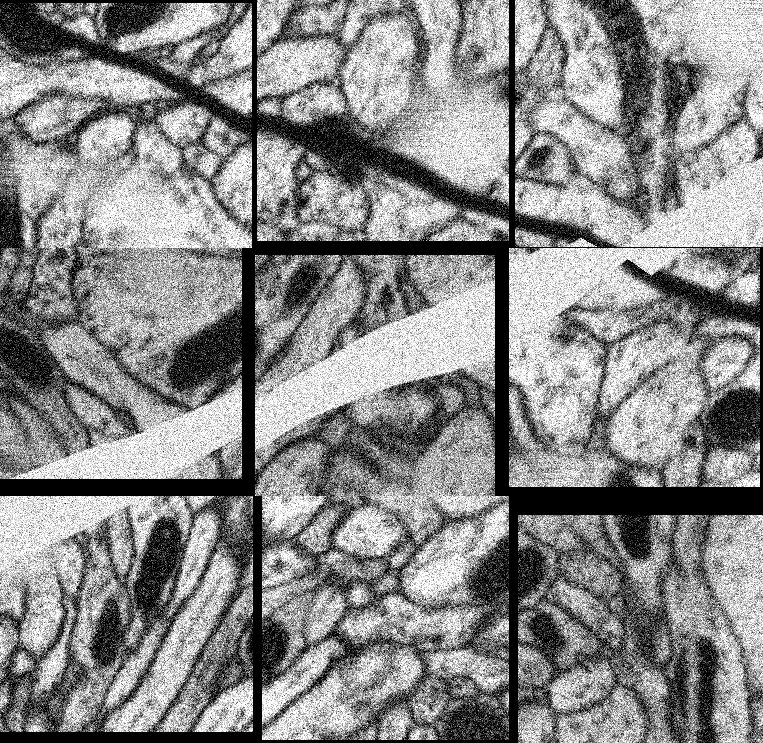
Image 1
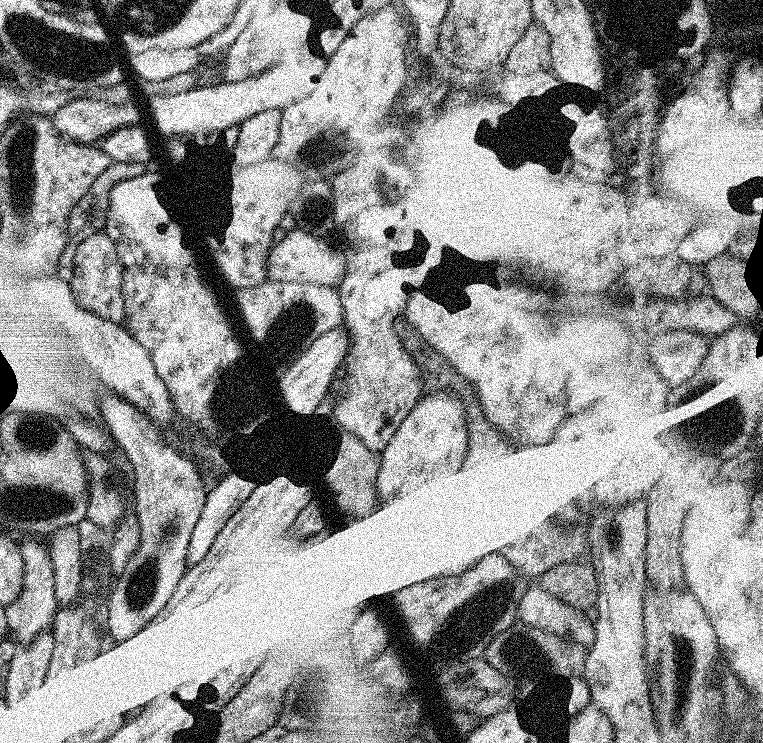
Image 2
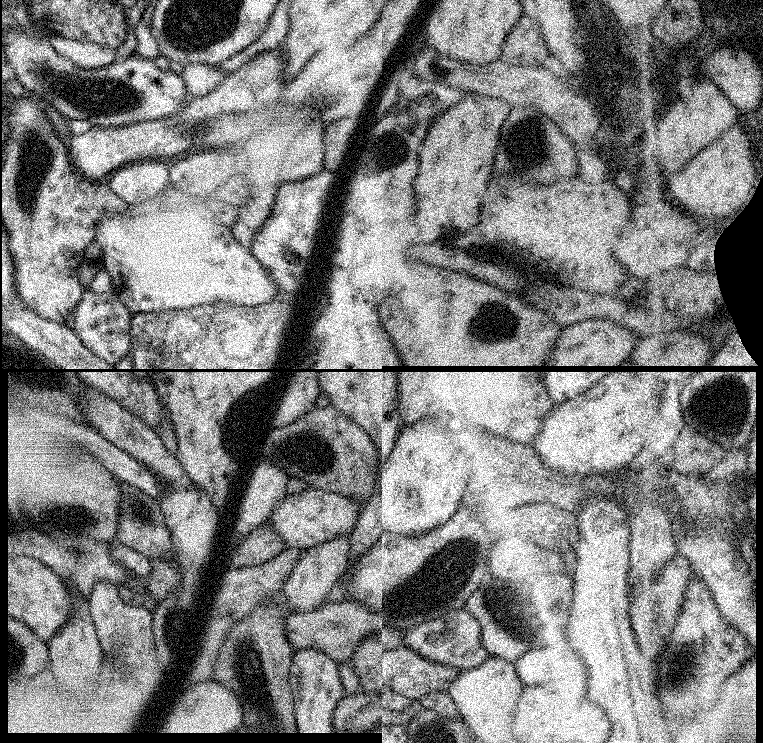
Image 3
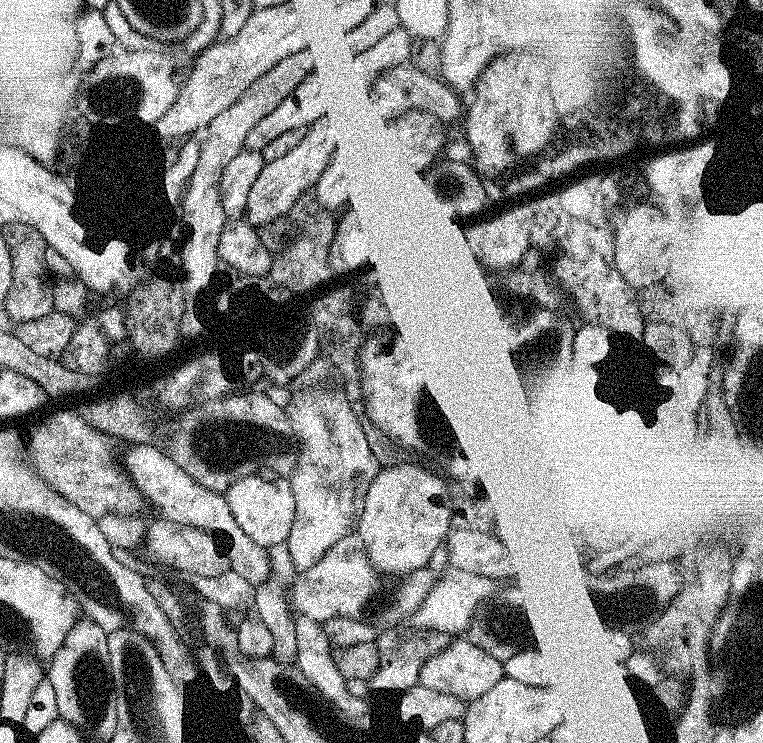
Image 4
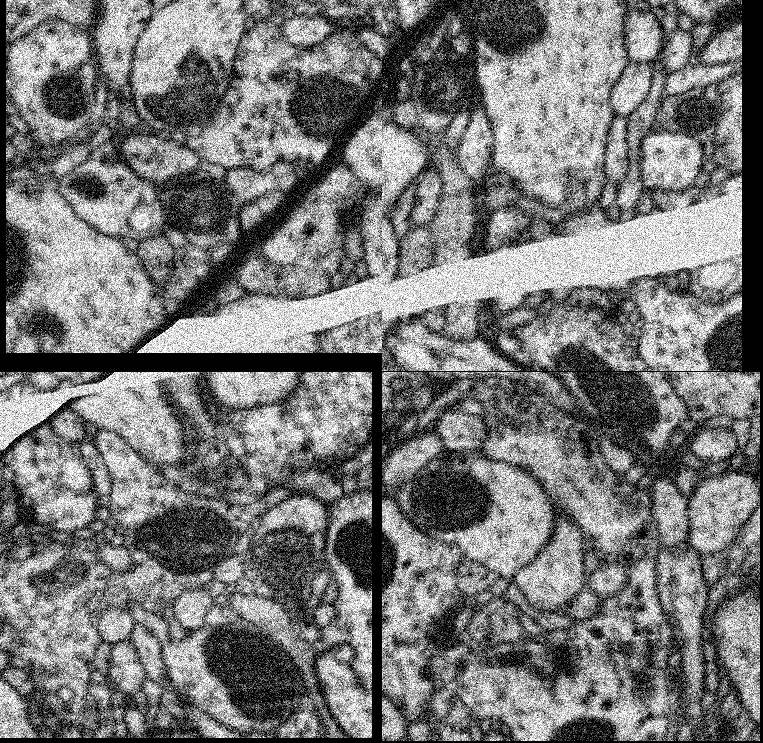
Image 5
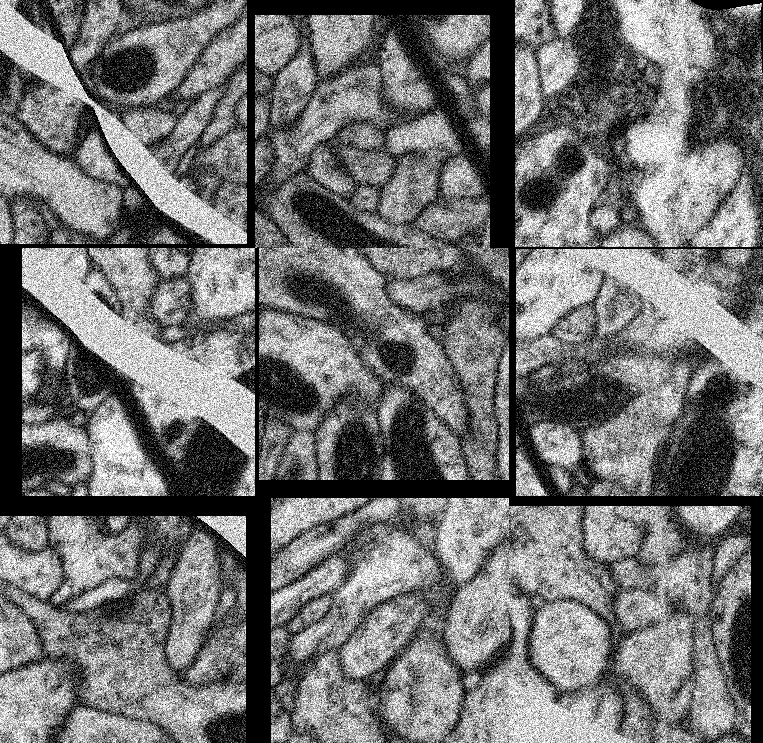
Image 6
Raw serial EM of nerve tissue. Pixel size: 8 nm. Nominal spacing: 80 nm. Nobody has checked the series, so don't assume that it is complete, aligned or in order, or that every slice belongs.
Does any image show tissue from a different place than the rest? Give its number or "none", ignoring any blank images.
5

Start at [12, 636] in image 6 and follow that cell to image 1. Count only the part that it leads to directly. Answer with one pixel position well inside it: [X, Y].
[161, 522]

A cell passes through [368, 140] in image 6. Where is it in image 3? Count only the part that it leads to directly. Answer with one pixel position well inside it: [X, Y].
[372, 663]

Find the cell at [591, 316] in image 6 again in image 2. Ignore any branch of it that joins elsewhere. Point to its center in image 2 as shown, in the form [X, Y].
[576, 583]

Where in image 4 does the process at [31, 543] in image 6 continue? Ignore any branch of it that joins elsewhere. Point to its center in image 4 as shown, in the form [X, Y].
[32, 296]

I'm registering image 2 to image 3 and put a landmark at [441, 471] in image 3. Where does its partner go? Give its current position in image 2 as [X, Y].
[441, 452]

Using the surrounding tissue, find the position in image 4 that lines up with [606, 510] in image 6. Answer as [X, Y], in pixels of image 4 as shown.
[628, 234]

